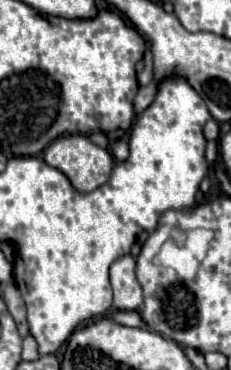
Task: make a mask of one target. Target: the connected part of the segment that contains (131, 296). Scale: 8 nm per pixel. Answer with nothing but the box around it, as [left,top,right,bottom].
[111,254,143,310]

